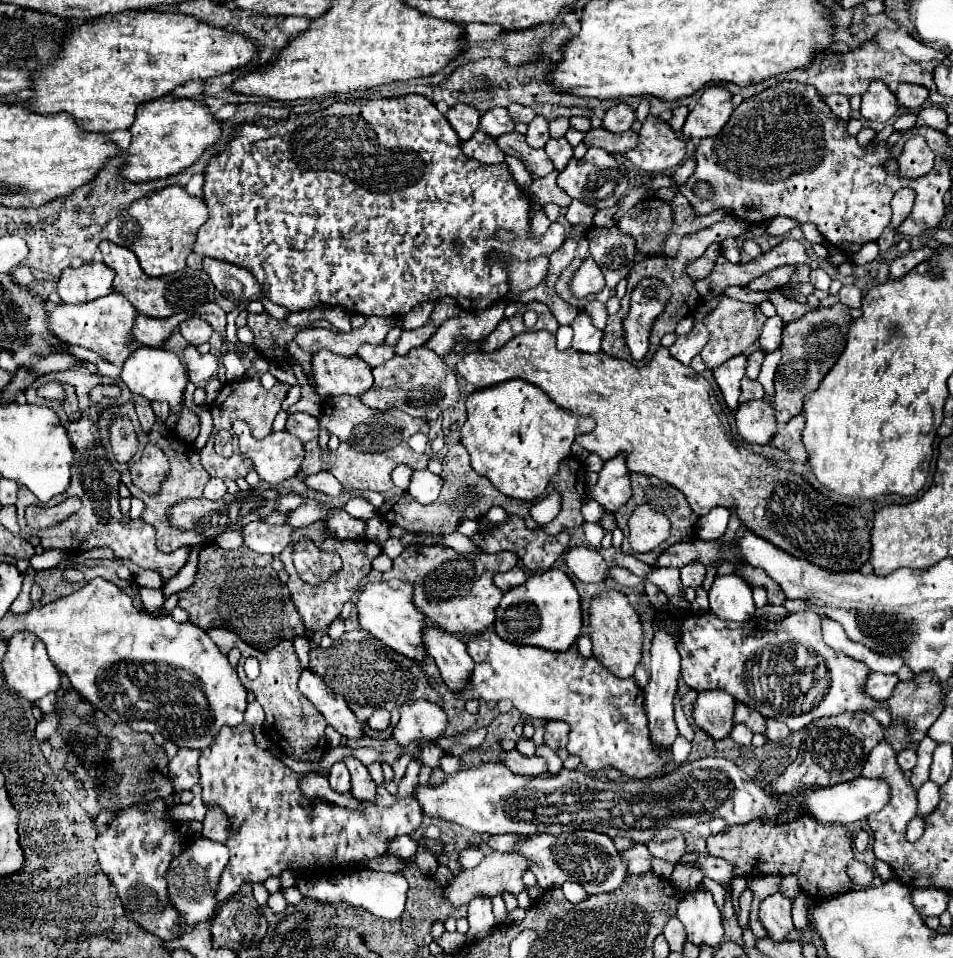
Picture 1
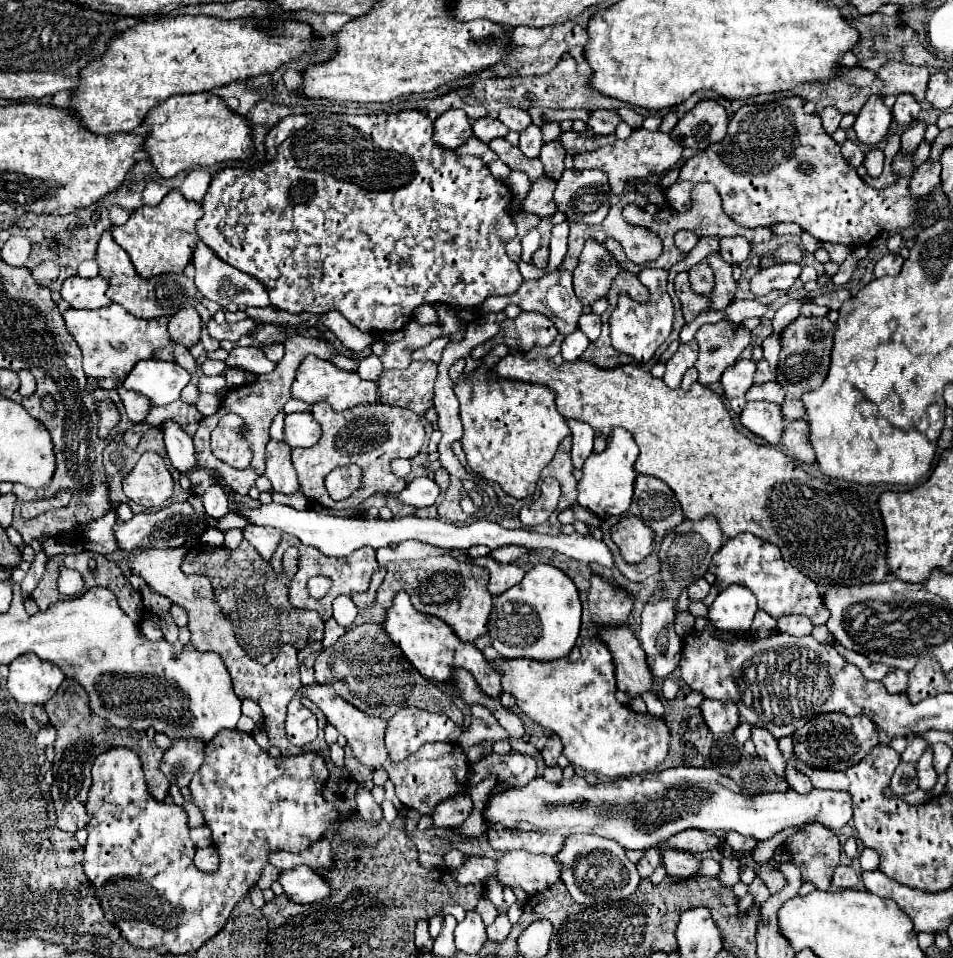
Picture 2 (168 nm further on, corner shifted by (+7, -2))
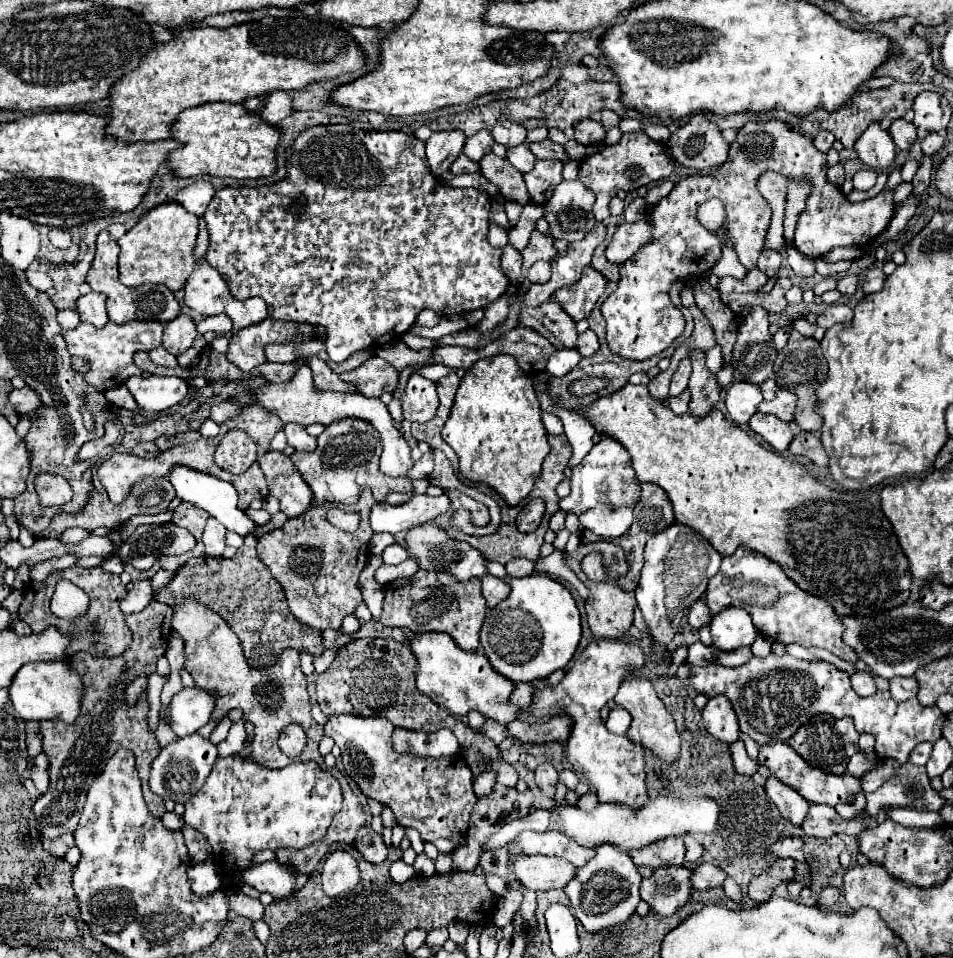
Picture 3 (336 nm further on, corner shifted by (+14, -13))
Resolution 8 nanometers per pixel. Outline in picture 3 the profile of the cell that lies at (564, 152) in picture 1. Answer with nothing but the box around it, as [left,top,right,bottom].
[524,160,562,204]

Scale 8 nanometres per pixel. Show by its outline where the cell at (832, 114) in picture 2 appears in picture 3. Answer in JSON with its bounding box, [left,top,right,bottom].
[814,132,834,152]

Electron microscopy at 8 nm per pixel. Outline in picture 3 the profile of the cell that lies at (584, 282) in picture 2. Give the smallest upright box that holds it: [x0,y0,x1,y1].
[554,266,606,320]

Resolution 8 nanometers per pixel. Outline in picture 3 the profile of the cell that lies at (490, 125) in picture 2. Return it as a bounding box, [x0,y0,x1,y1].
[464,130,494,162]

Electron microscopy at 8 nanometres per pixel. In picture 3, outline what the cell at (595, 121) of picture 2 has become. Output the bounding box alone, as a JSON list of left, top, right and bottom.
[574,120,604,146]

